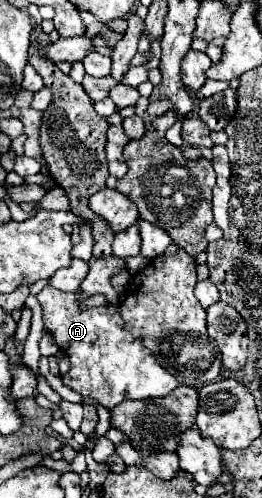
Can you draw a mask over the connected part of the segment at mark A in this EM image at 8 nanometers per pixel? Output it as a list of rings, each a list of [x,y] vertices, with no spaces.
[[[45,287],[37,295],[43,307],[43,321],[57,345],[69,353],[71,369],[61,377],[63,385],[83,397],[91,397],[113,409],[127,399],[155,399],[169,395],[179,383],[131,333],[125,333],[117,307],[93,307],[79,311],[77,293],[57,293]]]

